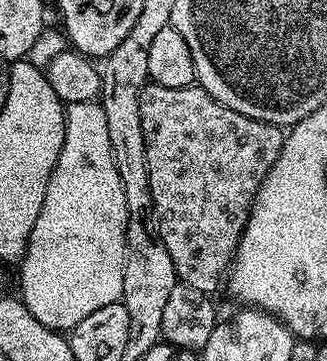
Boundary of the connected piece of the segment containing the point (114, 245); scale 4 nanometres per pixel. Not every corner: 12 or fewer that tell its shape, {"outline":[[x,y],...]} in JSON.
{"outline":[[98,100],[65,143],[18,296],[70,331],[123,296],[127,212]]}

